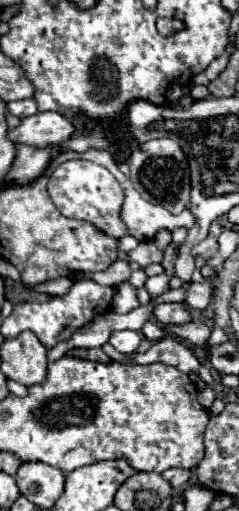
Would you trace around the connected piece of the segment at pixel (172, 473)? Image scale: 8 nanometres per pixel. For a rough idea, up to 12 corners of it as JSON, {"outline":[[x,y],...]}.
{"outline":[[169,468],[163,476],[173,488],[181,488],[191,480],[191,470]]}

